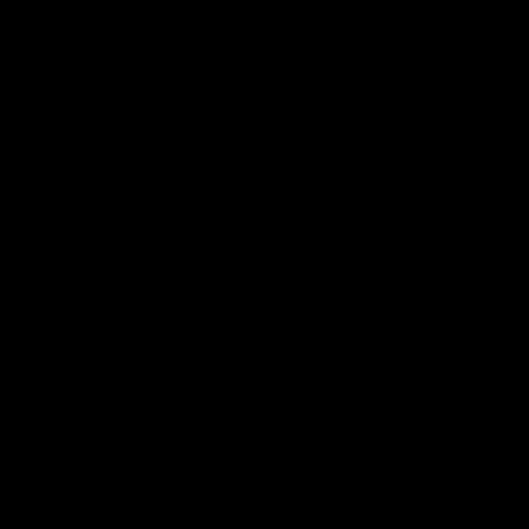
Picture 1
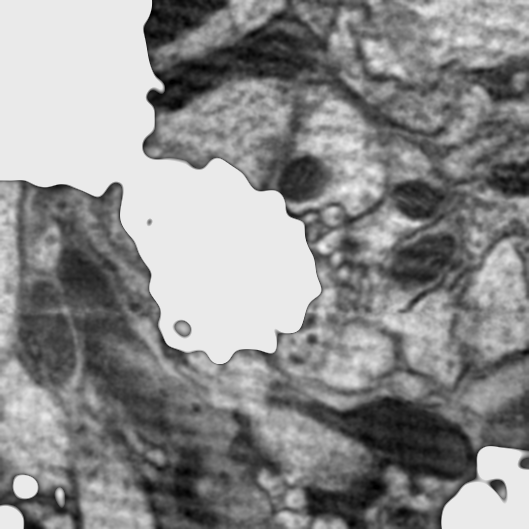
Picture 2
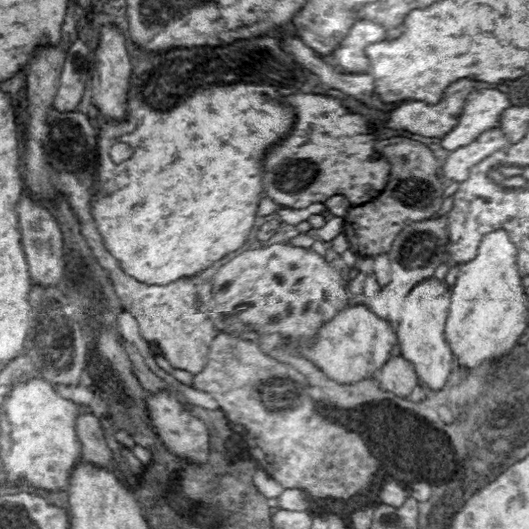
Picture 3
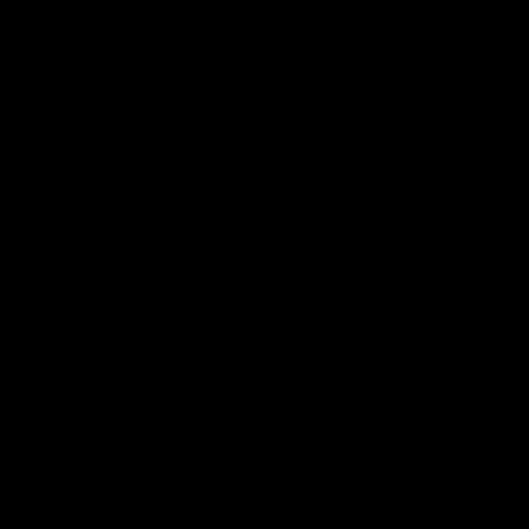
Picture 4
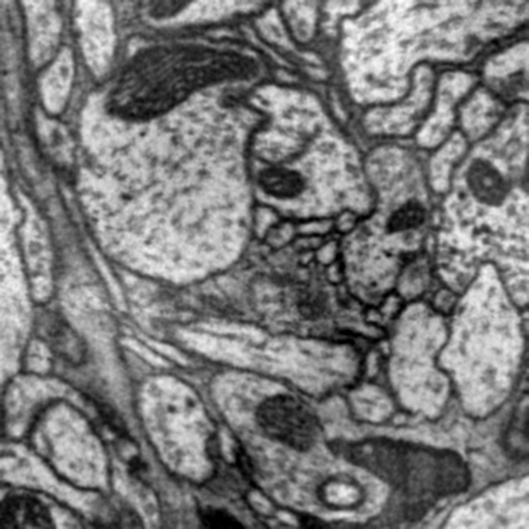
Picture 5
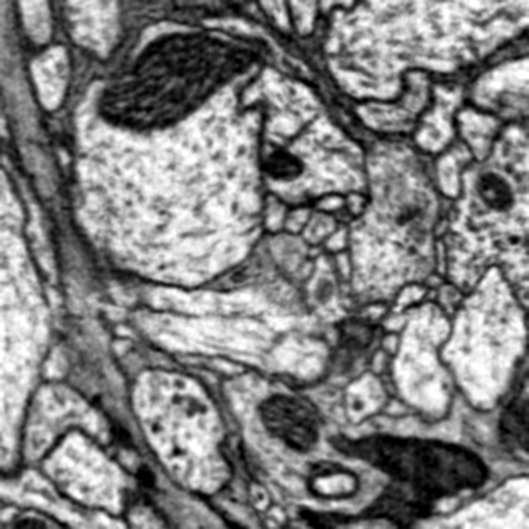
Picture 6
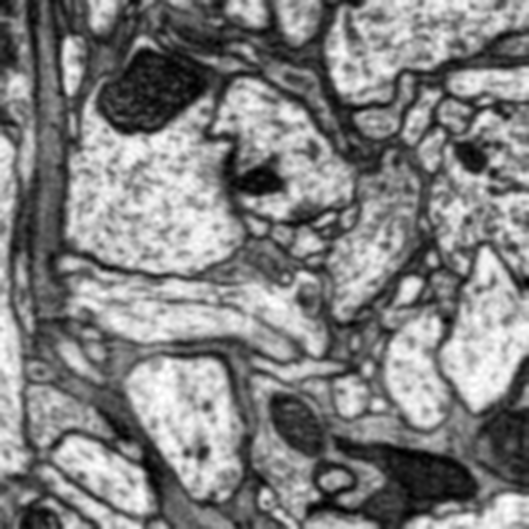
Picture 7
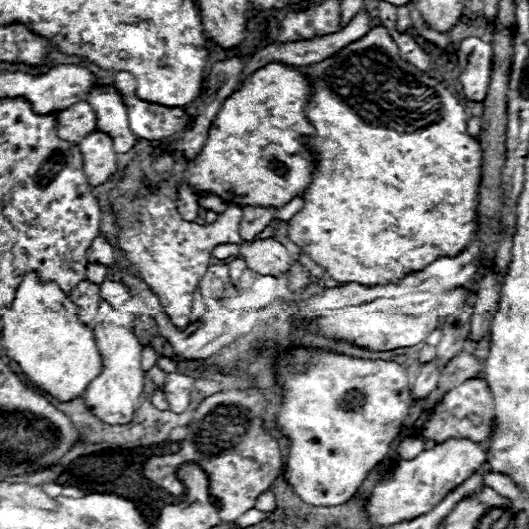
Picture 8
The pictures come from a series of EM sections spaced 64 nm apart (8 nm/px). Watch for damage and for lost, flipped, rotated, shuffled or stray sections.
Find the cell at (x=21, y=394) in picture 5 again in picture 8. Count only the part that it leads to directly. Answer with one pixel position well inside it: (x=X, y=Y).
(x=467, y=412)

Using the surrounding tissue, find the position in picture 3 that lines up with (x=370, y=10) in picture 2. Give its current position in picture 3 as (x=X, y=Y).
(x=388, y=32)

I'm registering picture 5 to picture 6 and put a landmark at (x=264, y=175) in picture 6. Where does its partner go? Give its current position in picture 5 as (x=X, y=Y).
(x=245, y=180)

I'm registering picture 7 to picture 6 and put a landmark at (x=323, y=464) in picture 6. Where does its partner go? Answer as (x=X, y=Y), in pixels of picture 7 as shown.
(x=325, y=458)

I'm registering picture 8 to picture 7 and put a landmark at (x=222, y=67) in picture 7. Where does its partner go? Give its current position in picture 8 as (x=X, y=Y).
(x=286, y=56)

